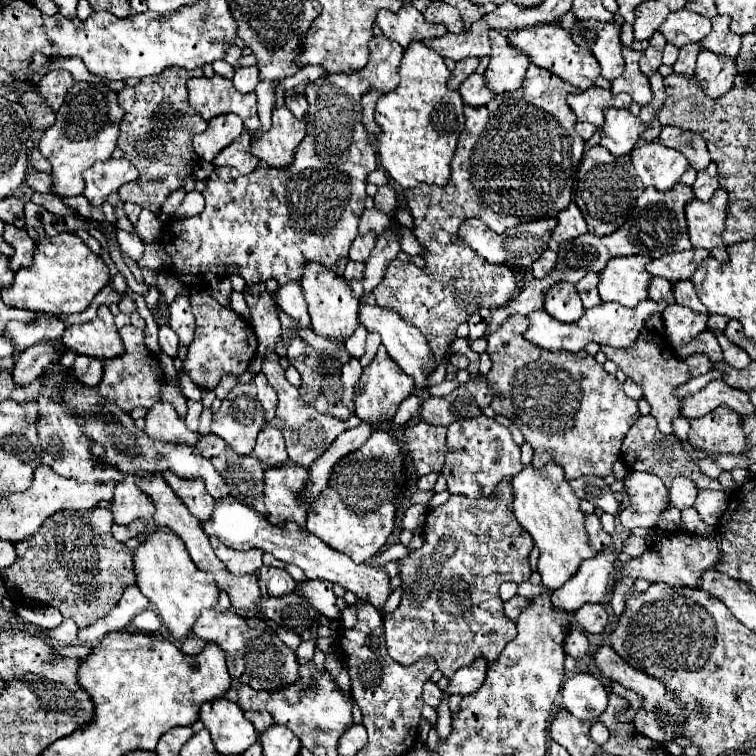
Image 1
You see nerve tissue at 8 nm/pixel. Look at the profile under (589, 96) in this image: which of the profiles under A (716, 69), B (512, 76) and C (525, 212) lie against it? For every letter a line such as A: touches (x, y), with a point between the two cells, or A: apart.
A: apart
B: apart
C: touches (569, 105)

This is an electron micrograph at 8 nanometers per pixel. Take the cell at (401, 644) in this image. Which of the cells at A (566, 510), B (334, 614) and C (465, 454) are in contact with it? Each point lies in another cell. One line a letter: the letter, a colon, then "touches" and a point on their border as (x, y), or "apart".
A: touches (515, 516)
B: apart
C: touches (481, 496)

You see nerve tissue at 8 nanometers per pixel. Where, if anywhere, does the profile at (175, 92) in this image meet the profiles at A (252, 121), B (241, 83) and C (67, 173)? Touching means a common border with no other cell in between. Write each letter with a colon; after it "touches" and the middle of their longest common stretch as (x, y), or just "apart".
A: touches (189, 101)
B: apart
C: touches (121, 119)

